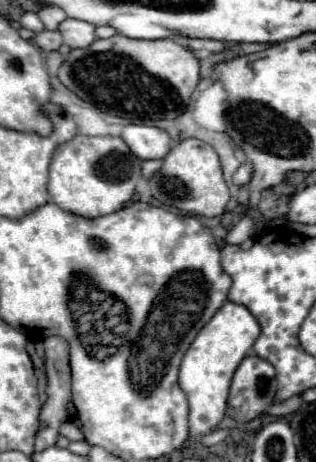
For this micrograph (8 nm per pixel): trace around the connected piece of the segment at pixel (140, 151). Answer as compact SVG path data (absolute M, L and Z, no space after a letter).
M143 124L125 126L121 138L127 142L129 150L141 160L165 158L165 154L173 146L173 140L165 130L155 126L143 126Z

